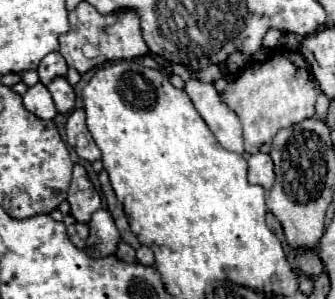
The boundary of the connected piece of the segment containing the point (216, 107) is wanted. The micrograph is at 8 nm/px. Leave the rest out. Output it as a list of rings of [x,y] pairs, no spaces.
[[[190,79],[184,87],[188,97],[192,99],[196,111],[210,127],[216,141],[234,153],[244,153],[244,141],[242,141],[242,127],[236,117],[222,101],[220,93],[214,89],[212,83],[200,83],[196,79]]]

